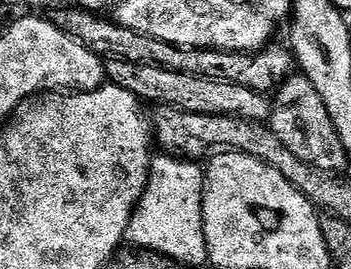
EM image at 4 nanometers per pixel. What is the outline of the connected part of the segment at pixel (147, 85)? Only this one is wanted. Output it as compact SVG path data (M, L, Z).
M122 59L108 60L105 73L108 82L114 83L119 89L127 89L127 93L146 104L178 107L180 111L187 113L238 115L240 119L250 119L256 123L265 123L271 114L271 99L268 94L247 89L243 85L231 85L227 81L215 81L211 77L195 77L191 73L163 69L159 65L143 65Z

